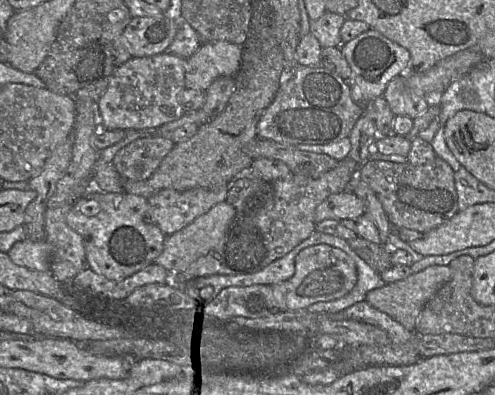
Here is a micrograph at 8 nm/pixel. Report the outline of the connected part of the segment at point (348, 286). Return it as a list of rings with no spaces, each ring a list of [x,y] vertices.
[[[325,244],[302,250],[295,259],[294,275],[272,286],[281,310],[306,309],[317,302],[328,302],[346,296],[356,285],[358,274],[355,262],[342,250]]]

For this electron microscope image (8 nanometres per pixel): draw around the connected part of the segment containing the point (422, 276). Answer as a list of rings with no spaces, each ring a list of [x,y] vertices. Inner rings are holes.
[[[434,265],[418,273],[414,273],[404,280],[386,284],[366,294],[365,301],[371,306],[388,314],[409,331],[415,330],[416,321],[426,302],[452,278],[452,269],[448,266]]]

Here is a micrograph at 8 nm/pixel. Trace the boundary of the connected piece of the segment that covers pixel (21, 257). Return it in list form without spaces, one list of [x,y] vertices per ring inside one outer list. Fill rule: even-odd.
[[[26,238],[14,243],[7,254],[11,261],[18,266],[37,271],[49,271],[52,245],[46,239],[34,242]]]

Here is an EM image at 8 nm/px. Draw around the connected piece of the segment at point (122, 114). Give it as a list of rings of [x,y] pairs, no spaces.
[[[173,54],[131,58],[109,77],[108,88],[98,103],[100,123],[107,130],[159,127],[184,114],[178,95],[185,88],[186,59]]]

